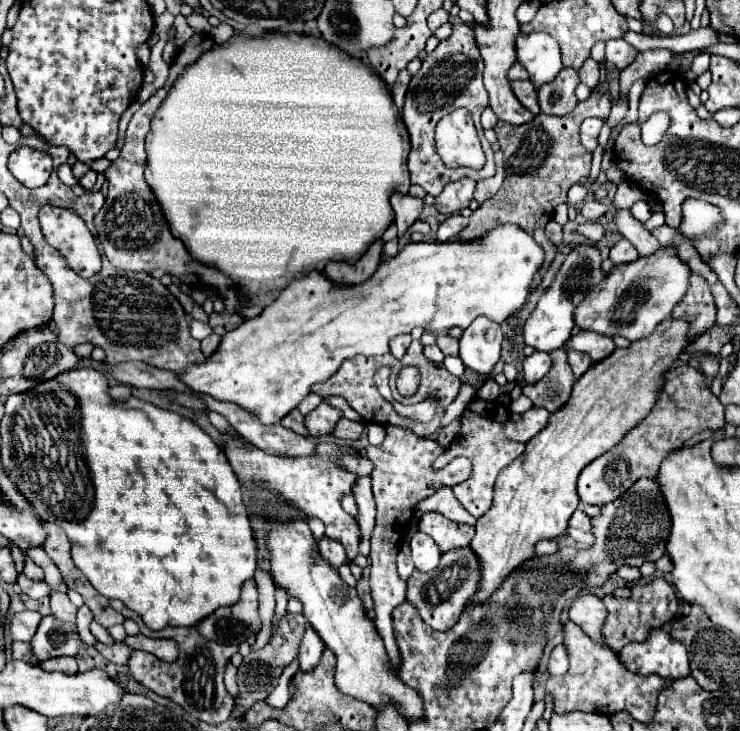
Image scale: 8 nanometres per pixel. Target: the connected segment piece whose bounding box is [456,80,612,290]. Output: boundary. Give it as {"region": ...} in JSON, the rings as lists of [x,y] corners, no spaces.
{"region":[[[604,80],[600,84],[600,90],[592,90],[590,98],[584,102],[578,102],[578,106],[572,110],[572,114],[568,114],[564,118],[552,118],[552,116],[538,114],[532,122],[528,122],[524,126],[508,126],[506,122],[498,122],[494,126],[494,132],[496,132],[498,144],[504,152],[504,168],[506,168],[504,184],[492,198],[482,202],[478,206],[478,210],[472,212],[468,226],[456,236],[456,240],[462,240],[462,242],[480,240],[480,238],[484,238],[484,234],[488,234],[490,230],[494,230],[496,226],[502,226],[502,224],[520,226],[524,232],[532,234],[532,238],[544,250],[544,262],[532,282],[532,290],[534,290],[542,282],[544,272],[548,270],[550,262],[556,256],[556,246],[546,238],[544,226],[552,220],[554,208],[558,204],[566,202],[566,192],[570,190],[570,186],[590,176],[592,154],[580,146],[580,140],[578,140],[580,124],[588,116],[608,118],[610,106],[612,106],[610,84],[608,84],[608,80]]]}

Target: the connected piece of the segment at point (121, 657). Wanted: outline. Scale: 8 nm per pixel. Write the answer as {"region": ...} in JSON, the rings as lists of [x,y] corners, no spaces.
{"region":[[[114,642],[110,646],[104,644],[104,658],[114,664],[128,664],[130,654],[132,654],[132,648],[126,646],[124,642]]]}

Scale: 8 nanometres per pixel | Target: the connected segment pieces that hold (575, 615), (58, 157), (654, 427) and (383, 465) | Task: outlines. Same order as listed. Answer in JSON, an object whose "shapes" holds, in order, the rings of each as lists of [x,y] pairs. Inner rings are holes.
{"shapes":[[[[584,594],[578,596],[574,600],[574,604],[570,606],[570,620],[576,622],[596,644],[600,642],[600,646],[604,646],[604,634],[600,634],[600,630],[604,628],[604,622],[608,618],[608,610],[602,602],[602,598],[598,598],[596,594]]],[[[48,146],[46,150],[48,150],[48,154],[52,156],[54,166],[60,166],[62,162],[66,162],[66,158],[68,158],[68,154],[70,154],[70,150],[68,150],[68,148],[62,148],[62,146]]],[[[690,364],[672,366],[664,378],[664,386],[652,412],[638,426],[634,426],[612,450],[592,460],[582,470],[578,478],[578,496],[582,504],[604,506],[608,502],[614,502],[638,478],[642,476],[654,478],[660,462],[666,458],[670,450],[680,448],[686,440],[690,440],[694,434],[700,434],[706,428],[710,430],[724,428],[724,404],[718,400],[718,396],[712,394],[710,386],[706,386],[706,380],[698,368]],[[682,396],[684,396],[684,410],[682,410]]],[[[386,426],[386,438],[380,446],[366,446],[366,456],[374,464],[372,470],[372,492],[376,500],[376,526],[372,532],[372,550],[370,550],[370,590],[374,600],[374,626],[380,638],[386,644],[386,654],[390,658],[390,670],[398,674],[400,670],[400,654],[394,636],[394,618],[392,612],[398,604],[406,600],[406,582],[400,580],[396,572],[396,556],[400,548],[400,540],[404,536],[404,524],[410,522],[416,502],[434,494],[440,486],[454,486],[464,482],[472,468],[468,458],[454,458],[442,470],[434,470],[434,460],[444,454],[448,446],[440,446],[440,442],[432,438],[424,438],[414,434],[408,428]]]]}

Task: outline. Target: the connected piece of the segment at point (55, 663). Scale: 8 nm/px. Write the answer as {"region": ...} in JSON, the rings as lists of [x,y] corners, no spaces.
{"region":[[[60,656],[60,658],[50,658],[48,662],[40,664],[44,670],[50,672],[66,672],[66,674],[74,674],[78,670],[76,660],[72,656]]]}

